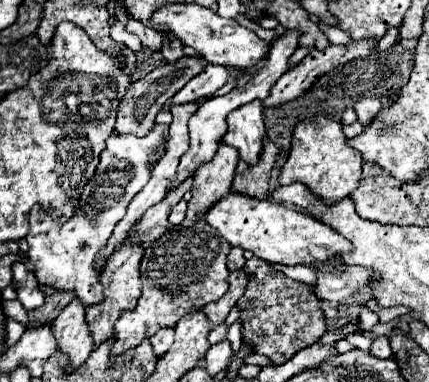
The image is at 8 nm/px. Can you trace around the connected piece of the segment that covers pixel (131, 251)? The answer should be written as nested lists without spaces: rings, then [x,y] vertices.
[[[125,241],[107,261],[103,273],[101,273],[101,283],[103,283],[103,303],[93,305],[87,309],[87,325],[91,327],[91,337],[95,339],[95,347],[99,347],[101,343],[113,339],[113,325],[119,319],[121,311],[129,311],[131,307],[135,307],[139,295],[141,295],[141,277],[139,277],[139,263],[143,257],[143,249],[137,247],[131,241]]]

